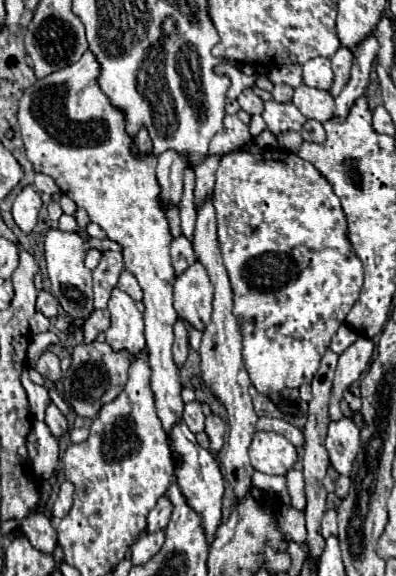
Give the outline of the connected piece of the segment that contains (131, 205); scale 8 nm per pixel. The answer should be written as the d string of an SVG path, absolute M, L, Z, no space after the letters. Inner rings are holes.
M87 51L77 63L37 79L19 101L19 125L27 159L33 163L35 173L53 177L59 189L69 195L77 207L85 209L93 223L105 229L109 239L123 245L125 269L137 277L143 289L151 391L155 395L157 417L169 435L183 419L183 387L179 381L179 369L171 357L173 325L179 317L173 309L175 273L169 257L169 245L173 239L157 197L157 157L149 155L135 159L131 155L131 137L125 133L123 113L111 107L109 99L99 91L97 77L99 63L95 63L95 57Z

